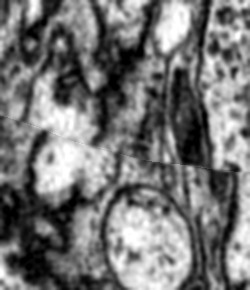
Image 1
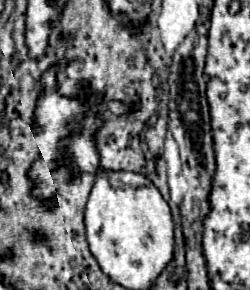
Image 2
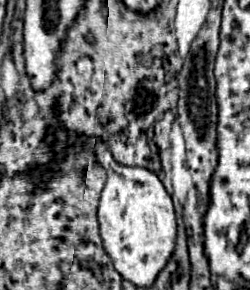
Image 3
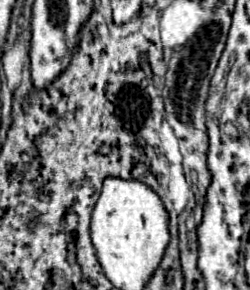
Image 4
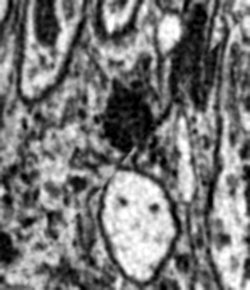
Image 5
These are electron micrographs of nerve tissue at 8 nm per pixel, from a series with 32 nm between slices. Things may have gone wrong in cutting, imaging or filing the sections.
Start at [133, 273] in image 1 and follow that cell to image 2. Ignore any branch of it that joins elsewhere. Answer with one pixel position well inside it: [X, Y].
[130, 226]

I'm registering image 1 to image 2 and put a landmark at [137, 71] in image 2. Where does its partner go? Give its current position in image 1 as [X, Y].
[130, 79]

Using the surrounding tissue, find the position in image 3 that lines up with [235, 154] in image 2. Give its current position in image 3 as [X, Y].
[240, 150]

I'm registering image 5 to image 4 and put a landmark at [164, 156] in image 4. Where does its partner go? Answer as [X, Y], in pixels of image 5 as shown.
[174, 149]

